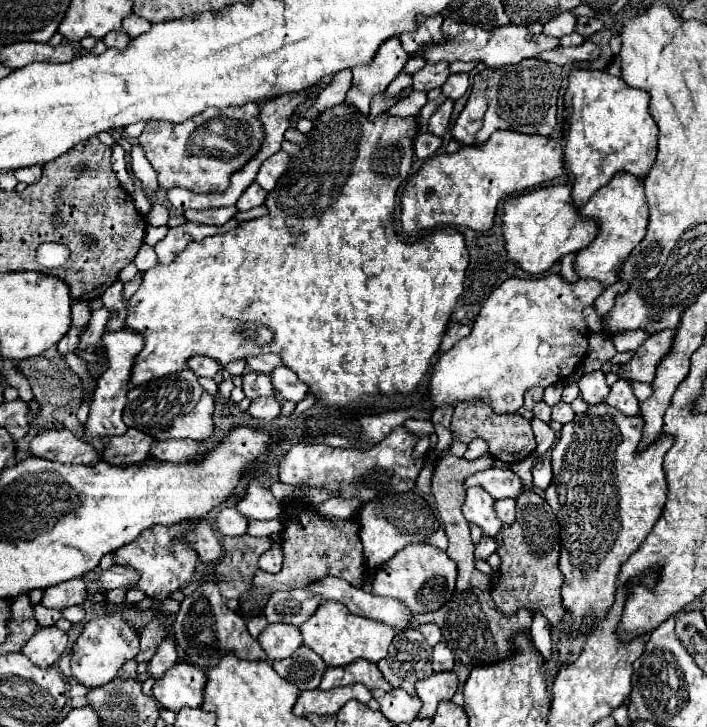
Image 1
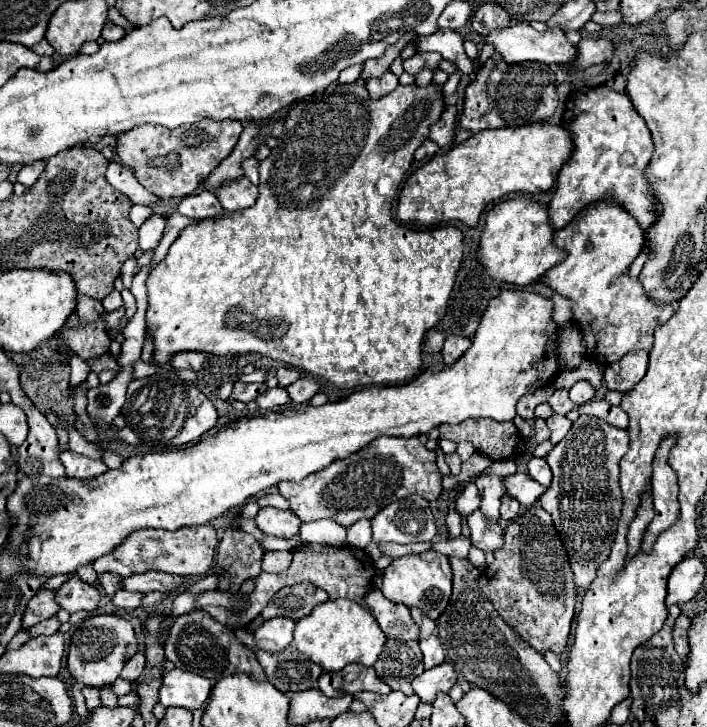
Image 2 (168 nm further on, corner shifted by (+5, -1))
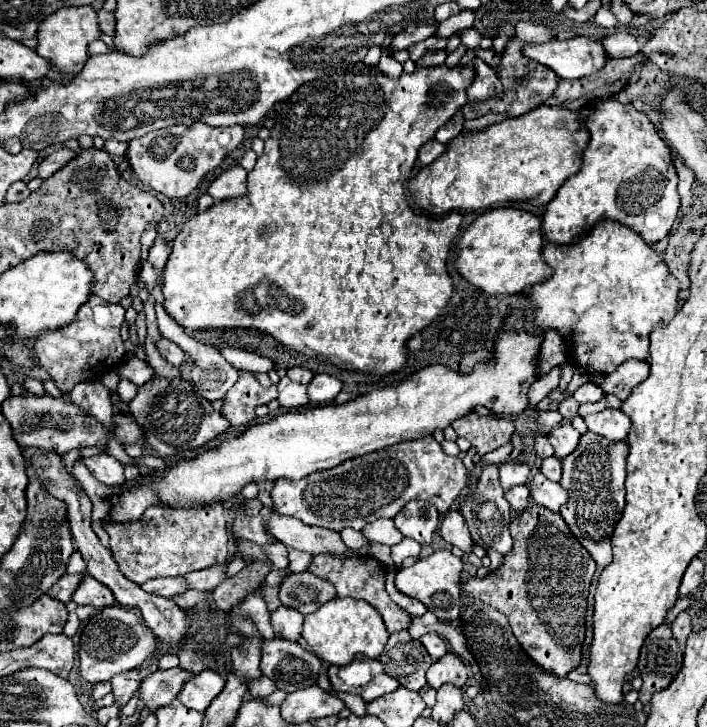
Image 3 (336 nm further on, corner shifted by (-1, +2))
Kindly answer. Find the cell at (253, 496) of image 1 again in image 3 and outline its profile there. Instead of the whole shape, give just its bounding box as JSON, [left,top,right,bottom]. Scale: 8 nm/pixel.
[266,511,348,555]

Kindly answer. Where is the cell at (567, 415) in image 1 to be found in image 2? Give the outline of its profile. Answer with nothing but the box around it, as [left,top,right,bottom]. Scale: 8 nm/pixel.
[546,414,572,444]

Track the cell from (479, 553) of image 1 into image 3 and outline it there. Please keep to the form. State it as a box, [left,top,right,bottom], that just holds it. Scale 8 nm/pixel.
[462,465,512,555]

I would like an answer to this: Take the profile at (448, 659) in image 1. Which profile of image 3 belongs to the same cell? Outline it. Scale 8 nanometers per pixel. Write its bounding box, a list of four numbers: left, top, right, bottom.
[420,633,448,661]

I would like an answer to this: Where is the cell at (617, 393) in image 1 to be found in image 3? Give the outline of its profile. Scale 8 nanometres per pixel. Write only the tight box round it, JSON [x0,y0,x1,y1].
[584,409,630,441]

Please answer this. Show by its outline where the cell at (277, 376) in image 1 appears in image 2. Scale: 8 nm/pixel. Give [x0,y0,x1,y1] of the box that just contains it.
[288,378,320,404]

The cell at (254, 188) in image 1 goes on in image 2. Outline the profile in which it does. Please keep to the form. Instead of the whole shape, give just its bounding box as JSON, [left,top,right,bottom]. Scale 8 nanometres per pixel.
[210,178,258,212]

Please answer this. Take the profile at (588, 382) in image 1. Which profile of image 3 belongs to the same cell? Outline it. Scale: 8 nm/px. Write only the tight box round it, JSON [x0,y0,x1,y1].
[574,381,604,403]

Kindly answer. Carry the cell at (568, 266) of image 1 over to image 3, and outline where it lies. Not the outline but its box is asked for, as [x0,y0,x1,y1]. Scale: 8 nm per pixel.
[538,329,566,377]

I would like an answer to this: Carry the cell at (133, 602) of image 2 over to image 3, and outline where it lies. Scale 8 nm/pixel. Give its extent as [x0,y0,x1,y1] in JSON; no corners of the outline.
[142,577,188,597]

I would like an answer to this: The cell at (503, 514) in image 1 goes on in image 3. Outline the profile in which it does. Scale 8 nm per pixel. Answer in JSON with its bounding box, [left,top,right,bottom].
[506,485,530,511]

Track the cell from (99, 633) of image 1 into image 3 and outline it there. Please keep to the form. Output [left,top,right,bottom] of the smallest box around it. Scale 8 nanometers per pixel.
[80,605,156,683]

